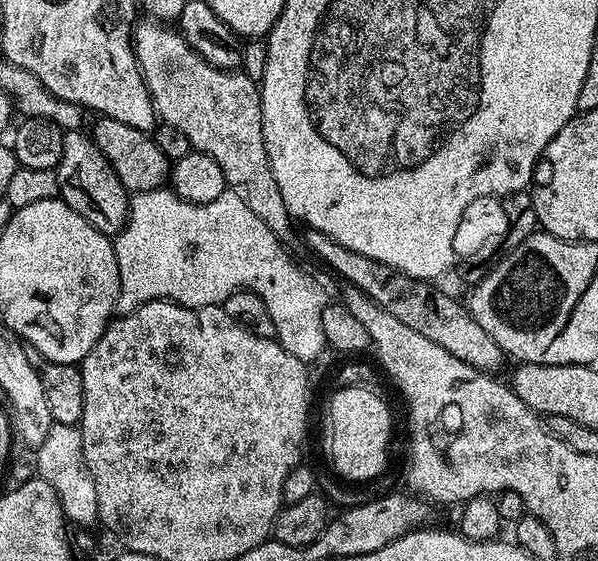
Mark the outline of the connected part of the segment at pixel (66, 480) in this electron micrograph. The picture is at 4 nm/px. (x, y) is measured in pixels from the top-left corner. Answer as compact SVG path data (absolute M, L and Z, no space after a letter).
M56 424L52 430L48 430L48 438L38 447L38 471L37 475L60 498L60 506L67 521L71 525L79 524L82 530L90 530L93 524L99 523L98 503L96 502L96 486L92 482L92 474L84 462L84 442L82 441L82 429L77 424Z

